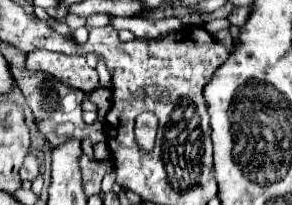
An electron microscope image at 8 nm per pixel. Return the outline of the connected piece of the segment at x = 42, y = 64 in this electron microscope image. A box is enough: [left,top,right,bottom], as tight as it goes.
[26,50,98,92]

